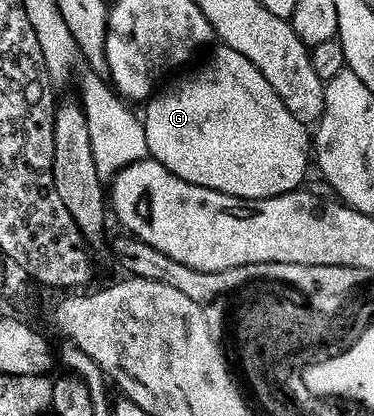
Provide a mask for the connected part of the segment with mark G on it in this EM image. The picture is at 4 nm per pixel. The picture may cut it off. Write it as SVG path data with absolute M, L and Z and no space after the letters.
M221 44L215 46L215 50L207 56L206 63L199 70L194 70L191 74L176 79L171 86L163 85L161 87L161 90L163 89L162 94L160 90L145 103L146 114L141 115L141 120L149 157L155 158L160 164L164 164L164 168L168 168L168 172L180 176L180 180L188 180L197 186L219 190L237 198L271 198L272 196L286 194L290 190L299 189L305 183L302 181L306 178L306 165L309 162L311 165L312 162L312 138L307 127L296 116L292 116L292 112L288 112L284 100L280 100L280 96L276 96L272 84L268 84L268 80L264 80L260 68L256 68L256 64L252 64L252 60L248 60L248 56L240 56L240 52L236 52L236 48L231 46Z

